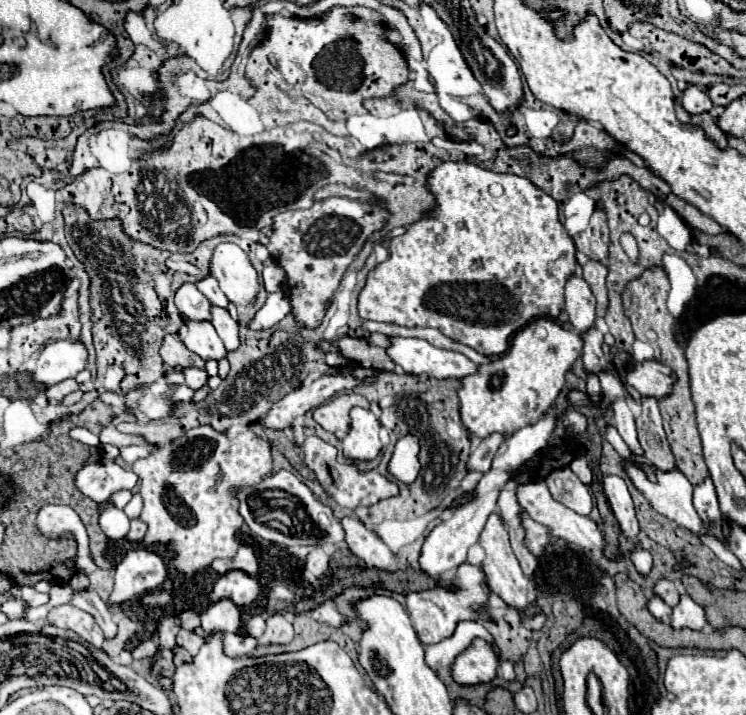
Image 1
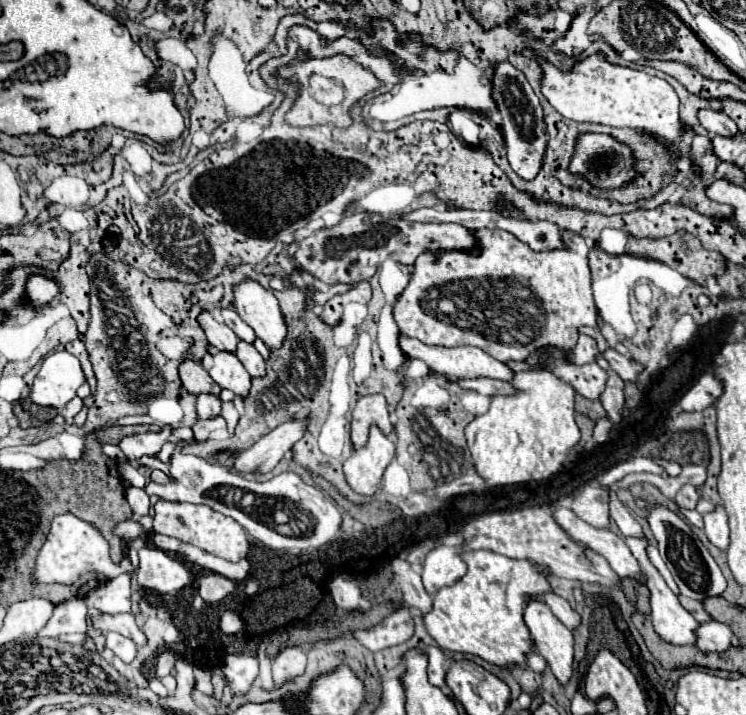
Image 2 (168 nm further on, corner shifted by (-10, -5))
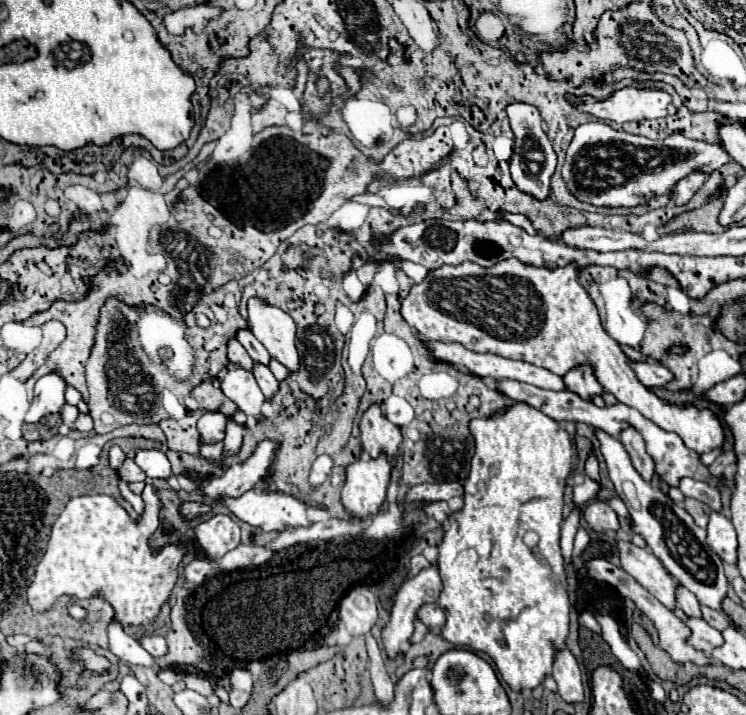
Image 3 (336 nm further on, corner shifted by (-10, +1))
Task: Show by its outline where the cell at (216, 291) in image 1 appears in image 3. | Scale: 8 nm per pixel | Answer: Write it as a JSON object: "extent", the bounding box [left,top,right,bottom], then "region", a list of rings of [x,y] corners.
{"extent":[236,328,270,364],"region":[[[240,328],[236,332],[236,340],[246,348],[246,352],[250,354],[252,360],[262,362],[262,364],[268,364],[270,362],[270,354],[266,352],[266,348],[262,346],[262,342],[248,328]]]}

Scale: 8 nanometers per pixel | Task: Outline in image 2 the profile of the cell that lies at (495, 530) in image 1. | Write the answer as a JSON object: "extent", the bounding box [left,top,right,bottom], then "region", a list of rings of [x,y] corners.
{"extent":[524,602,574,686],"region":[[[530,602],[524,612],[524,622],[530,628],[538,652],[548,662],[552,674],[562,686],[572,678],[574,664],[574,638],[544,602]]]}

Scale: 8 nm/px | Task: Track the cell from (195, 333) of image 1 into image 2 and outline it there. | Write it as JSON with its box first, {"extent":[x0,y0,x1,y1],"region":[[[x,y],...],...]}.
{"extent":[202,352,250,398],"region":[[[212,352],[208,354],[206,360],[202,360],[202,366],[206,372],[212,376],[212,380],[230,392],[234,392],[240,398],[246,398],[250,392],[250,374],[246,374],[246,368],[242,362],[236,358],[236,354],[222,354],[222,352]]]}

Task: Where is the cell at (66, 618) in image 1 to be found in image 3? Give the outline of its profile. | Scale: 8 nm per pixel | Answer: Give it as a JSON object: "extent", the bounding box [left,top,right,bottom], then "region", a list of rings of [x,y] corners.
{"extent":[138,632,166,656],"region":[[[140,632],[140,634],[138,634],[138,642],[140,642],[142,648],[148,650],[152,656],[162,656],[162,654],[166,654],[166,642],[164,642],[164,638],[158,636],[158,634],[144,634],[144,632]]]}

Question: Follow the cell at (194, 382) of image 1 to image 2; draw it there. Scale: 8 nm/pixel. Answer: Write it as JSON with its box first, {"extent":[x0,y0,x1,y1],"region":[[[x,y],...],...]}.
{"extent":[196,394,220,420],"region":[[[200,394],[196,402],[198,420],[210,420],[220,416],[220,398],[214,398],[214,394]]]}

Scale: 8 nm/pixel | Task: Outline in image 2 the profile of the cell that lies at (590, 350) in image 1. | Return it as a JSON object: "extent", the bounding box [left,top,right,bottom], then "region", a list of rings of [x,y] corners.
{"extent":[600,372,624,424],"region":[[[614,372],[608,376],[608,384],[606,384],[606,390],[604,390],[600,402],[606,410],[606,414],[610,416],[610,420],[614,424],[620,424],[622,408],[624,408],[624,382]]]}

